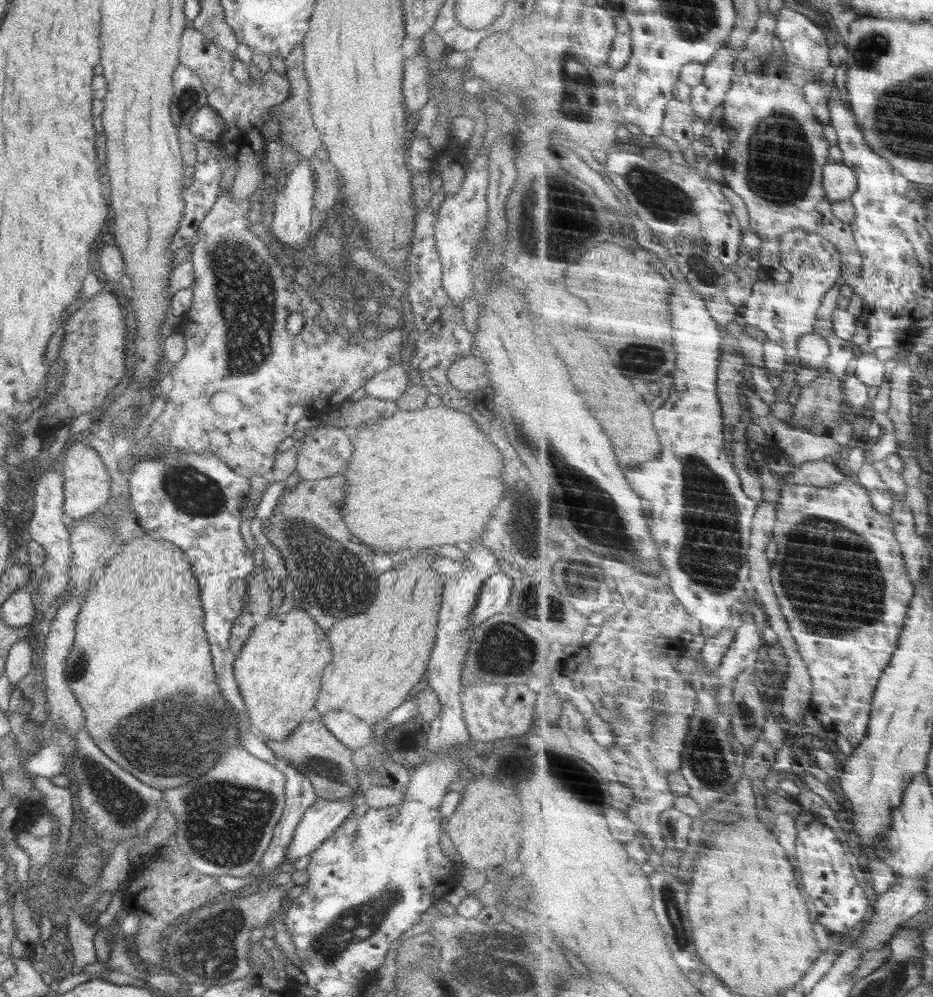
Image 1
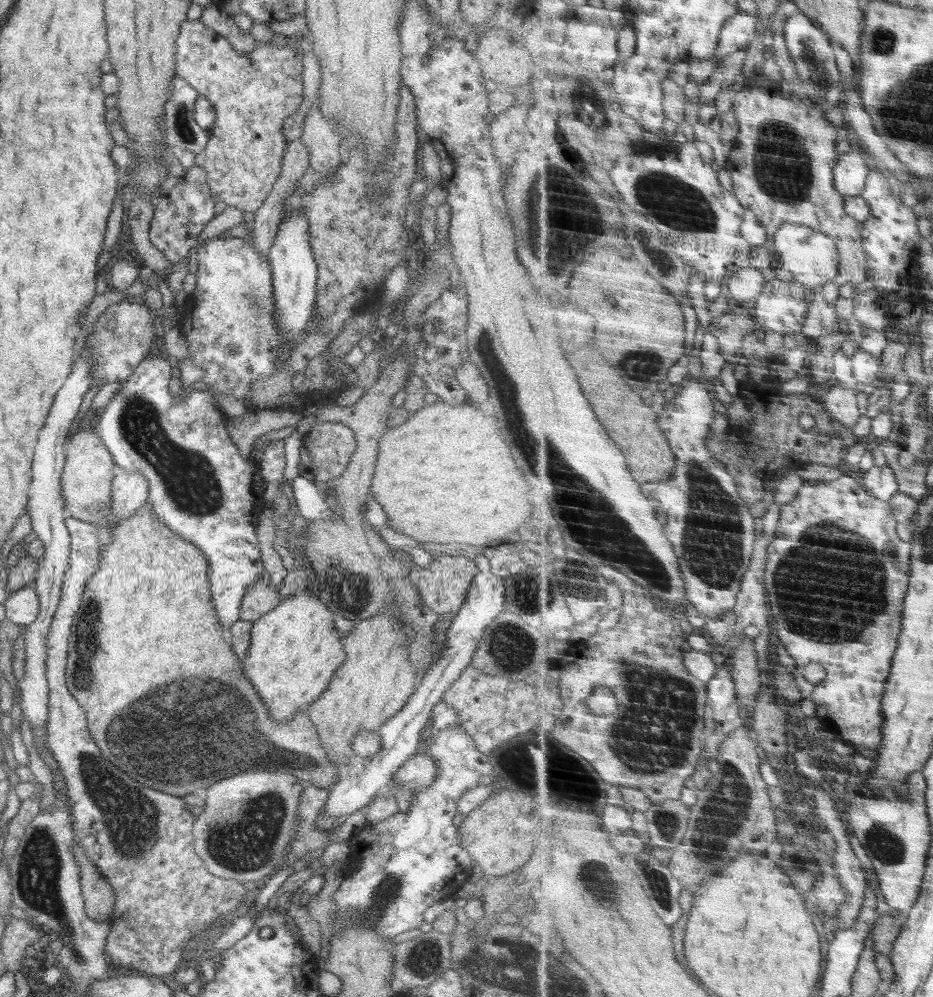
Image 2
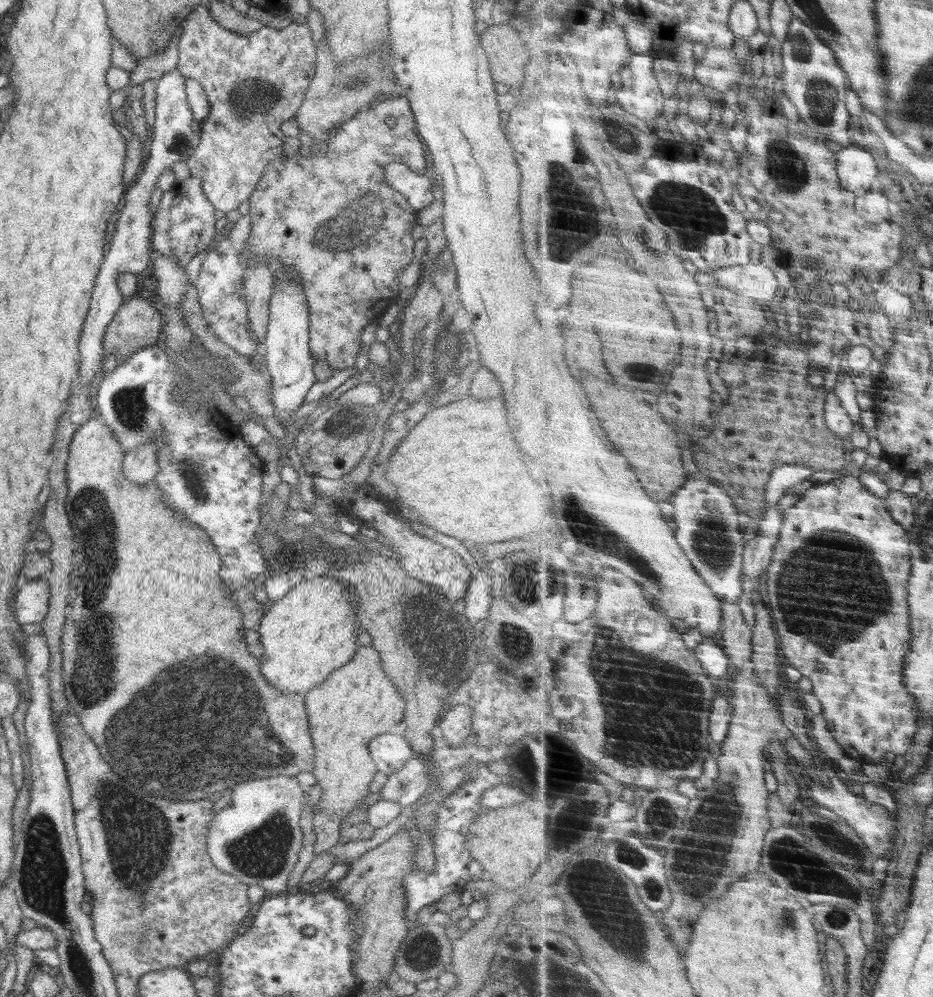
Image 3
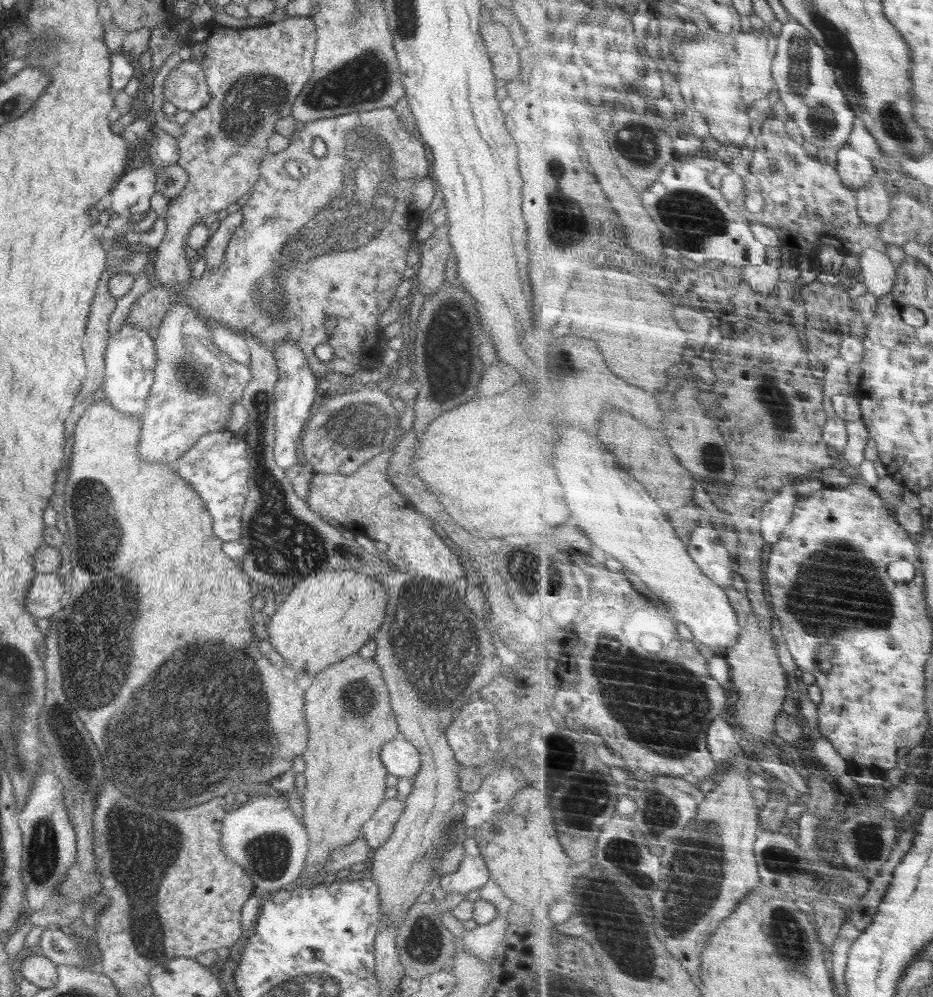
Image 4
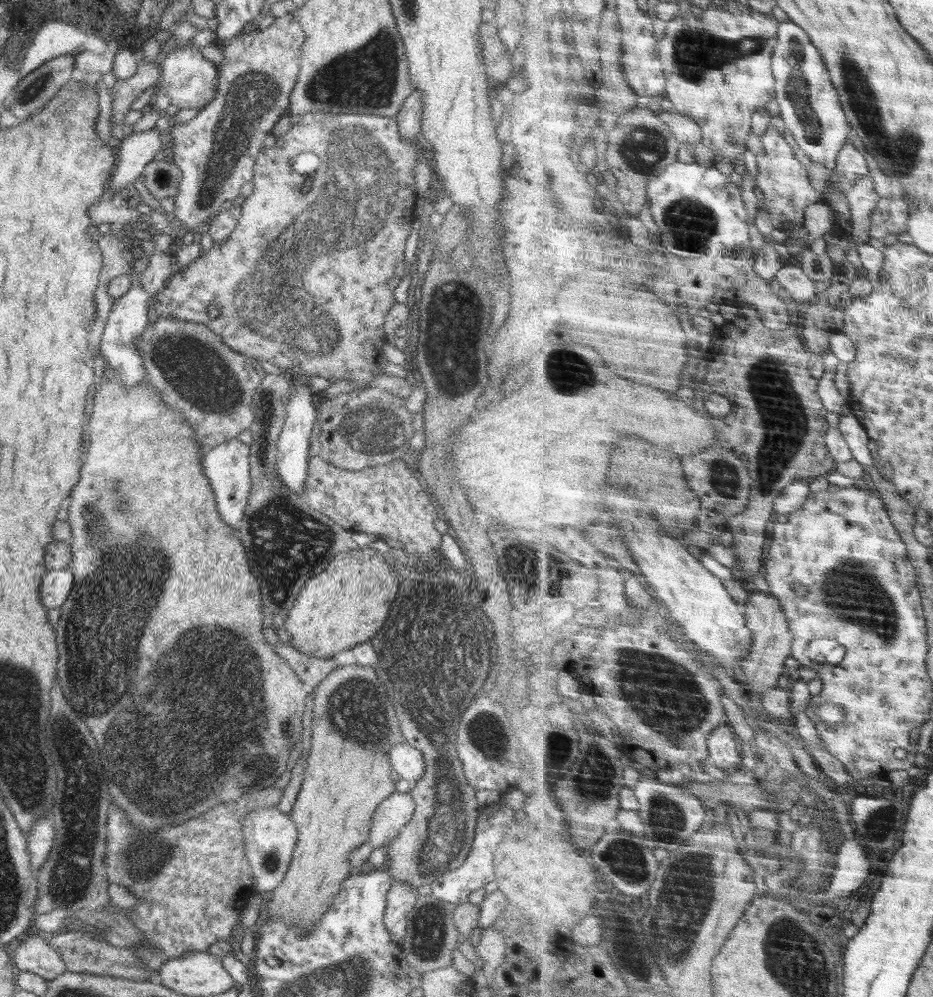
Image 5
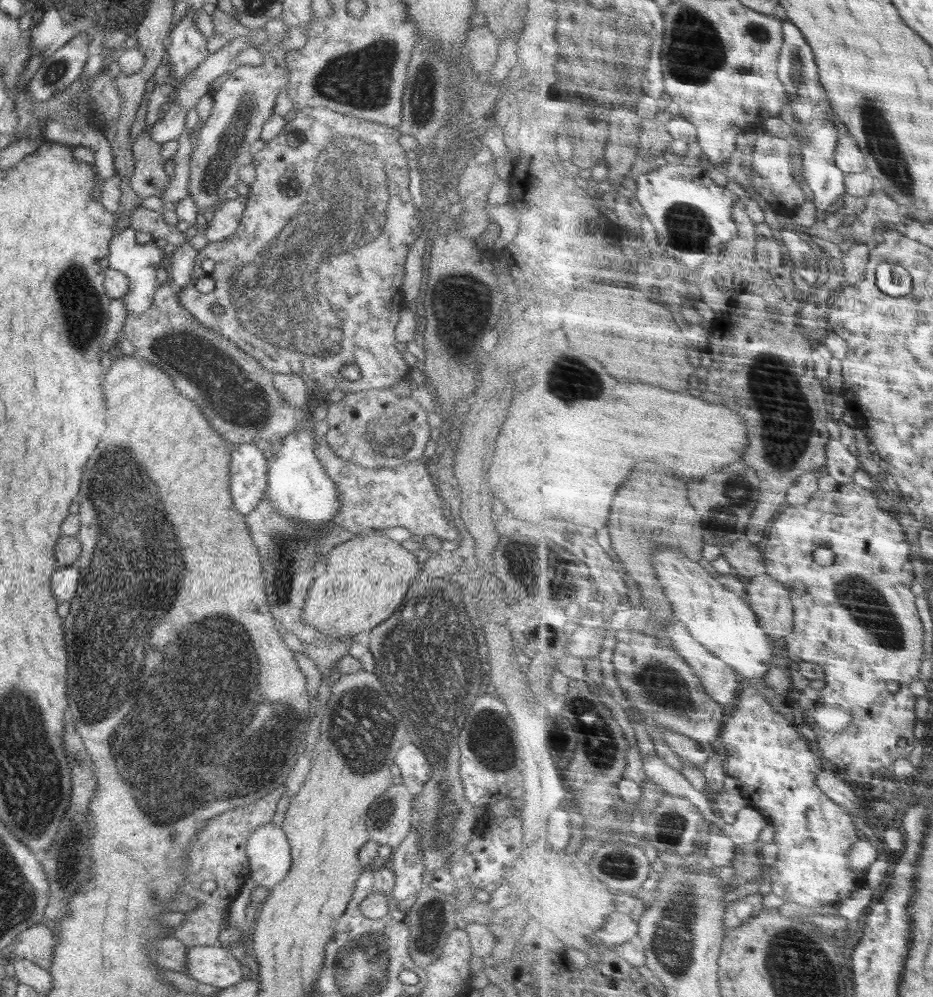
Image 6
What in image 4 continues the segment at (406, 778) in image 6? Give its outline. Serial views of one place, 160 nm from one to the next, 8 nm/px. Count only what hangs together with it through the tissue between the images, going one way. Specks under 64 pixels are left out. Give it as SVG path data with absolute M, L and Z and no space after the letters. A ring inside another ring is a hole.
M390 740L382 746L380 761L388 773L399 778L413 778L420 770L420 754L416 746L402 740Z

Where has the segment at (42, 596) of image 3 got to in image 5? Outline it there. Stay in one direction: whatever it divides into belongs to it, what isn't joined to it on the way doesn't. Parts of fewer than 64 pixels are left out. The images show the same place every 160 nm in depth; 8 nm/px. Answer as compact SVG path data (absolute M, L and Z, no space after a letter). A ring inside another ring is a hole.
M68 568L48 572L42 578L42 586L40 586L41 603L47 610L61 608L70 594L72 586L74 586L74 575Z

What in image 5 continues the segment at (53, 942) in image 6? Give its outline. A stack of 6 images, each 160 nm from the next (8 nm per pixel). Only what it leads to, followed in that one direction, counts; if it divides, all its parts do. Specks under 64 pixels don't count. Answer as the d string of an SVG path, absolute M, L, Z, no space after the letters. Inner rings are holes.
M28 933L9 950L12 963L19 971L28 970L48 981L67 971L62 957L47 943L42 933Z

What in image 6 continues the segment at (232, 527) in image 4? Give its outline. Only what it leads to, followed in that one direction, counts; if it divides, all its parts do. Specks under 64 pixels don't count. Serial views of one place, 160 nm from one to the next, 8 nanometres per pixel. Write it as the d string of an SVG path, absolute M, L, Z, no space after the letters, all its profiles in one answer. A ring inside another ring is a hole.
M255 443L235 444L230 451L229 489L233 507L242 515L252 512L266 495L268 457Z

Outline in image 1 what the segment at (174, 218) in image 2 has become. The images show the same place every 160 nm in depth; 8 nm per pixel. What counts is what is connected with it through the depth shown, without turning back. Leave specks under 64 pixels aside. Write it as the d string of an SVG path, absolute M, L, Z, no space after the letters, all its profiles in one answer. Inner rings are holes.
M197 143L197 159L194 168L192 185L181 192L185 207L178 230L170 241L172 252L178 248L194 245L196 230L219 197L221 164L214 153L204 147L204 143Z

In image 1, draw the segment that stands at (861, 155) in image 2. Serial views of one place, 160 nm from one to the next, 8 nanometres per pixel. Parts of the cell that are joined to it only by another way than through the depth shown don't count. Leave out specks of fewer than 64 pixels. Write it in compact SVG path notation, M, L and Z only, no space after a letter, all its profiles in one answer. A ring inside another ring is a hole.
M844 162L828 163L825 169L824 188L832 202L842 202L851 198L860 183L855 168Z

